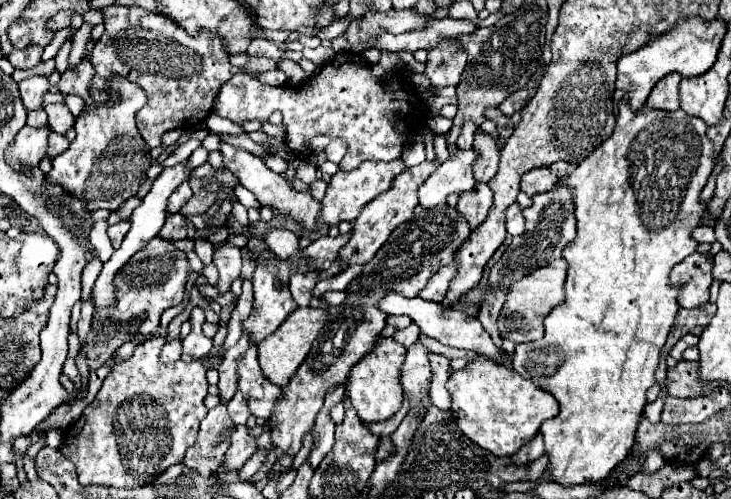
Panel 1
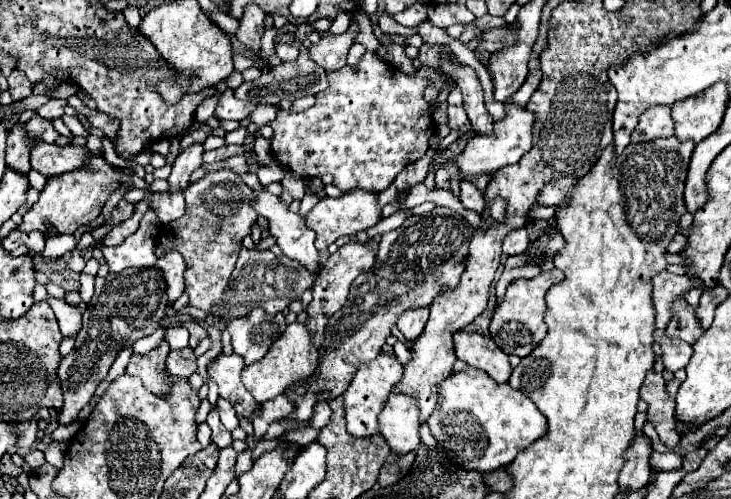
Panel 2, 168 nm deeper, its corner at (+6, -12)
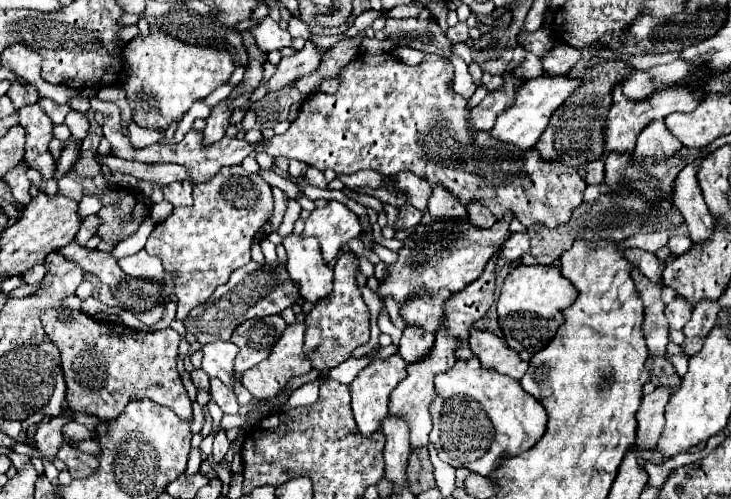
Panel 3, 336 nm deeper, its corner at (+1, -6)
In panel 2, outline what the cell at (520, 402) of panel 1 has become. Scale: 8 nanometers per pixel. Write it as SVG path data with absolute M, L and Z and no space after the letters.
M467 366L439 384L439 402L427 420L437 446L463 468L493 472L509 466L515 456L547 432L547 418L509 384L497 384L485 372Z

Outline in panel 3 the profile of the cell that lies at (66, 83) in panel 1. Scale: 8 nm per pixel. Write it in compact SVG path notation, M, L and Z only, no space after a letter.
M40 98L38 106L42 106L42 110L46 112L46 116L52 120L52 124L62 124L66 114L70 112L70 108L66 104L56 104L50 98Z

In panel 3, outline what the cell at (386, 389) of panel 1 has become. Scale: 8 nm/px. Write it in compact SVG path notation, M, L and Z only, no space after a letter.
M394 354L386 360L374 358L350 384L350 396L352 396L352 410L354 410L354 420L358 424L360 434L370 436L380 430L382 420L388 416L388 398L390 392L406 378L406 362L402 356Z

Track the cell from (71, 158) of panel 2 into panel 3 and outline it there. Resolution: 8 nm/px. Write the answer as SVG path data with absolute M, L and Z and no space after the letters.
M96 154L96 160L104 162L108 166L108 170L112 170L112 172L132 174L138 180L156 182L160 186L166 186L174 180L188 180L188 170L178 164L142 164L142 162L122 160L116 156L100 156L100 154Z

